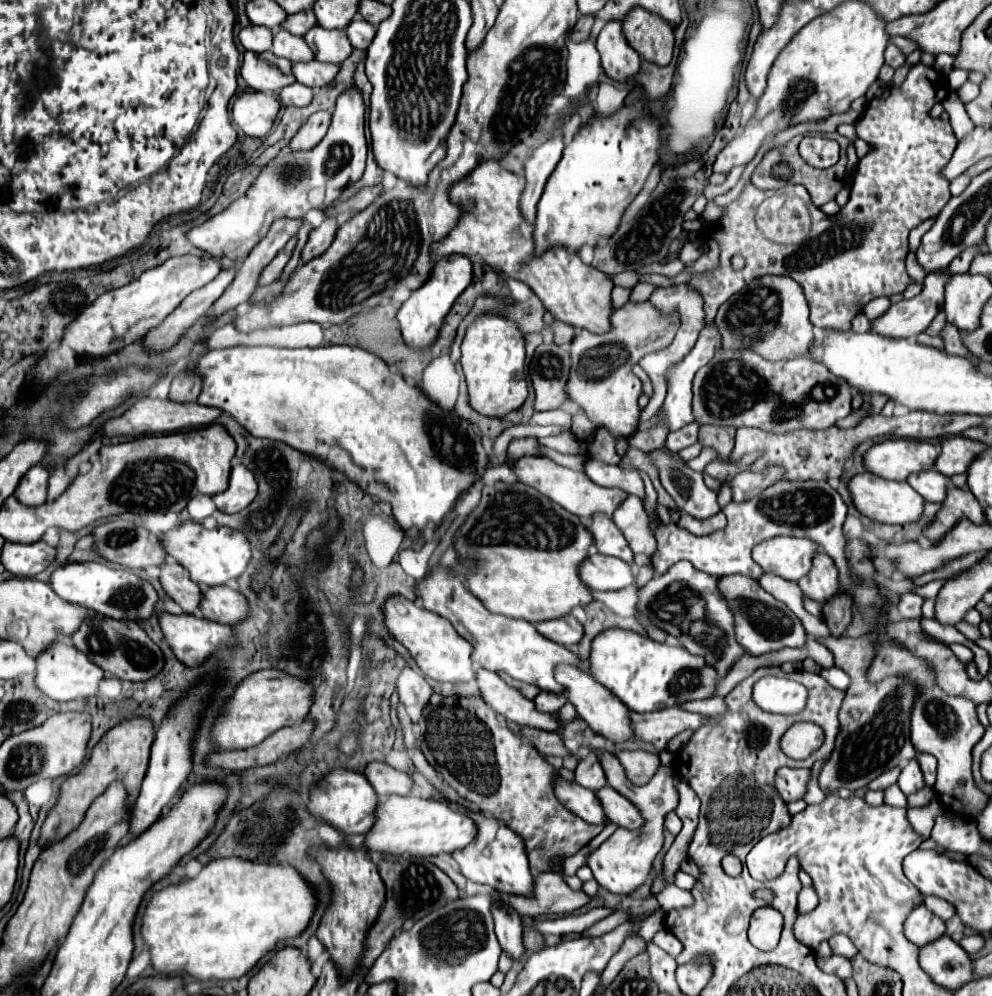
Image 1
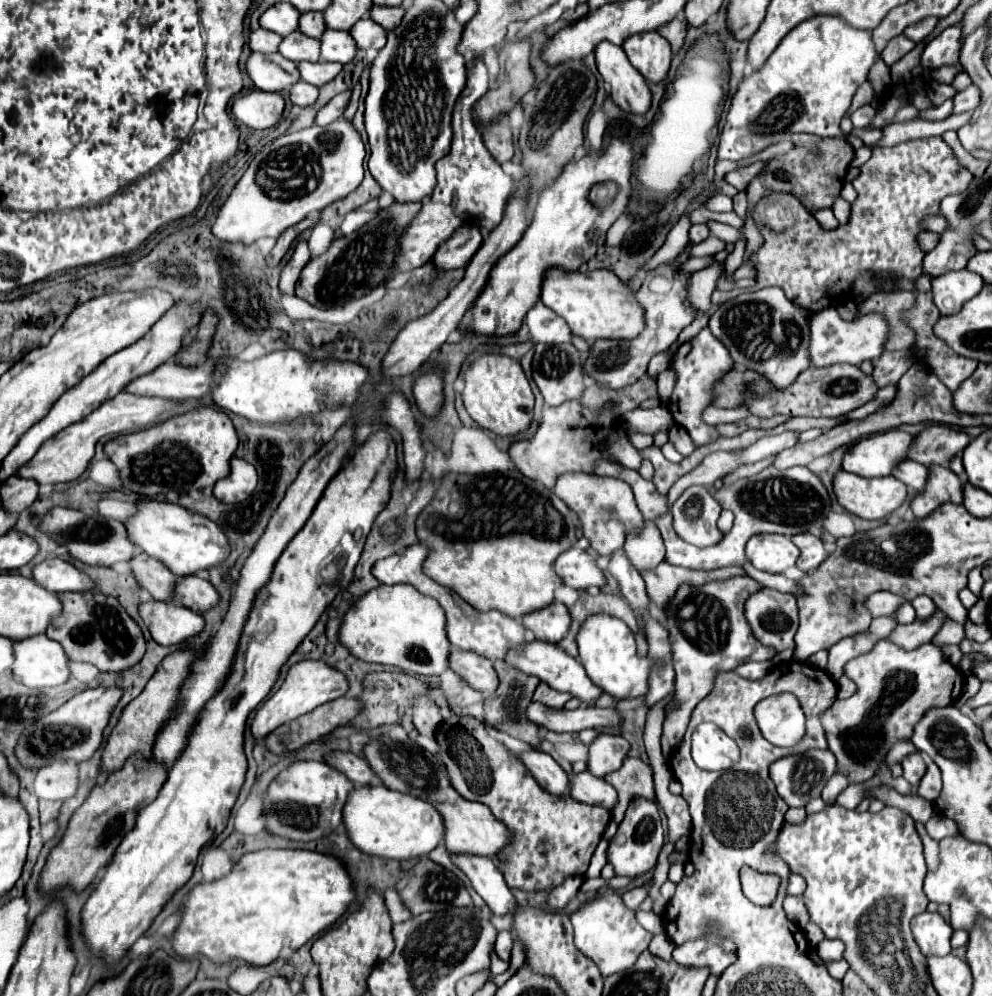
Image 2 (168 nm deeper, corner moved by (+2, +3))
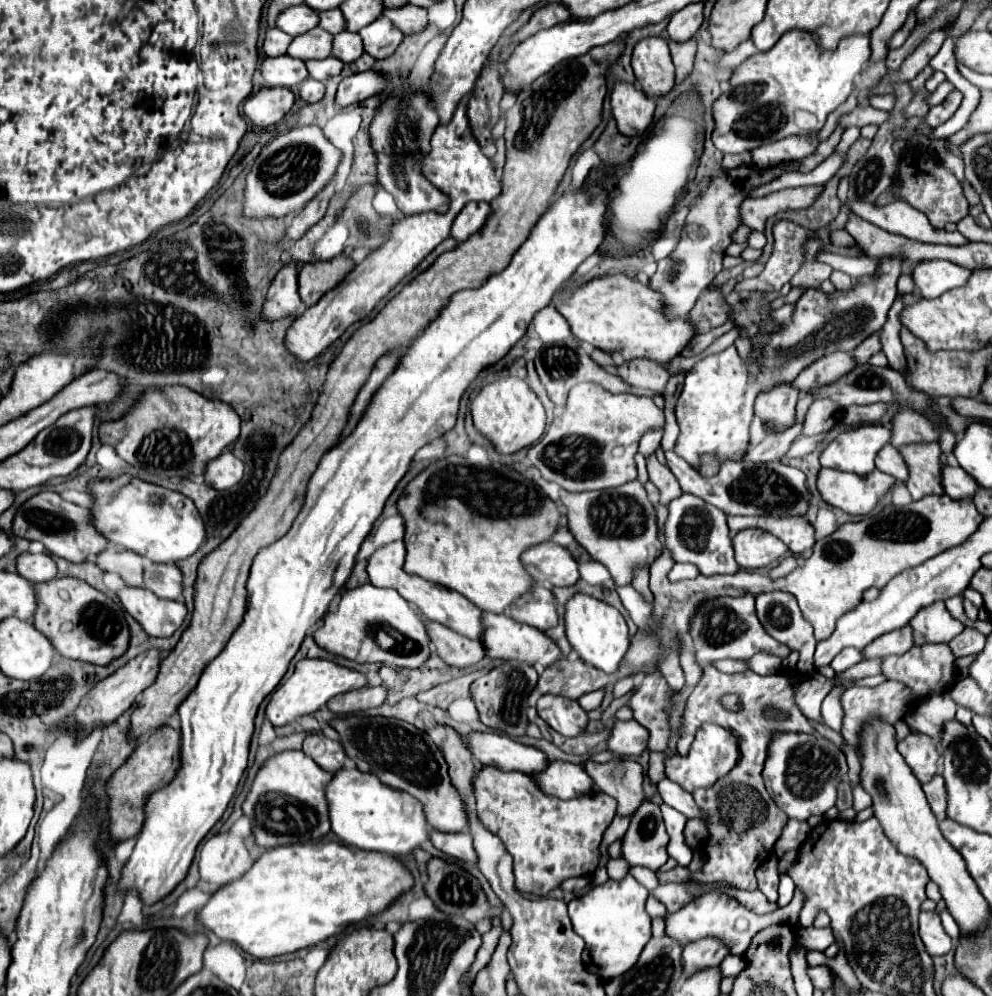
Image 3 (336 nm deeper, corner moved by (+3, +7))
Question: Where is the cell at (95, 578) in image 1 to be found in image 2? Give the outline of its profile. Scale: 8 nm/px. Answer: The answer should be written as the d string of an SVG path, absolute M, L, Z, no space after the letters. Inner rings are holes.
M52 558L36 564L32 574L40 586L52 592L80 592L84 590L84 586L90 588L94 586L86 574L82 574L78 568L74 568L72 564L60 558Z

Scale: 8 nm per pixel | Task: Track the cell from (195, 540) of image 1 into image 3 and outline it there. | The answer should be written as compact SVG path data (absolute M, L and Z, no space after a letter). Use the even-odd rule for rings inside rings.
M131 476L95 480L91 484L91 492L95 498L95 508L91 512L95 516L97 530L107 536L109 542L133 550L151 562L175 564L193 556L207 542L207 532L203 520L199 520L193 500L179 492Z

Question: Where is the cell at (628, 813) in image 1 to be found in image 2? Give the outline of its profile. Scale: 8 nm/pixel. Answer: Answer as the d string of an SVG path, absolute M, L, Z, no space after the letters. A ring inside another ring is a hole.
M588 770L570 776L570 796L578 802L592 804L592 806L604 806L608 810L612 810L618 800L616 790L602 778L592 776Z

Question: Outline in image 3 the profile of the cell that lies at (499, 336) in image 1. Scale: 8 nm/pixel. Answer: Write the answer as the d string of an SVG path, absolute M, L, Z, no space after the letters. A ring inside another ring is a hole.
M501 376L485 384L475 398L471 398L471 416L475 428L495 446L501 454L513 454L521 448L533 446L545 430L545 410L537 394L525 380L515 376Z

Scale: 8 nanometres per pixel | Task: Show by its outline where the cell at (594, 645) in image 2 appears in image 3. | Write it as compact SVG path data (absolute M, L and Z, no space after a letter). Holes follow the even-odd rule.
M577 594L567 602L565 626L567 626L567 640L571 642L573 650L585 664L599 668L605 674L615 674L619 670L619 664L629 648L627 640L629 634L627 634L627 624L623 616L617 612L617 608L611 608L609 604L603 604L593 596Z

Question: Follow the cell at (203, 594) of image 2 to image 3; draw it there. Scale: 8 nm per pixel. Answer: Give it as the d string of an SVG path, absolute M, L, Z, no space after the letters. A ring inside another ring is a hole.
M153 564L145 566L145 586L165 600L183 598L183 572L175 564Z

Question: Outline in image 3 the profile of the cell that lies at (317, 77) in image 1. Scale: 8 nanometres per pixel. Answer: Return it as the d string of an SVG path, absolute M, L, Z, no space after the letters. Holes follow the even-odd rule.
M329 56L323 60L307 60L305 66L307 66L309 76L313 80L321 80L321 82L325 82L331 76L337 76L343 70L343 62L337 60L335 56Z

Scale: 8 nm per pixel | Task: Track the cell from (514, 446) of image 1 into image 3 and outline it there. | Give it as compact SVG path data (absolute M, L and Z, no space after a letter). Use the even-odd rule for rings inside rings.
M577 384L545 436L529 448L527 458L547 482L555 482L569 492L613 488L637 478L633 456L639 438L643 432L663 424L663 410L649 396L611 394L597 384Z

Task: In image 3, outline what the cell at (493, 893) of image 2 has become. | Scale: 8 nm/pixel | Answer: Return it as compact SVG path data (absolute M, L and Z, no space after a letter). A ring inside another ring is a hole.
M431 830L431 842L437 850L445 852L447 856L453 856L453 858L469 862L469 864L479 862L479 858L475 856L471 834L467 834L467 832L443 834L443 832L437 832L437 830Z

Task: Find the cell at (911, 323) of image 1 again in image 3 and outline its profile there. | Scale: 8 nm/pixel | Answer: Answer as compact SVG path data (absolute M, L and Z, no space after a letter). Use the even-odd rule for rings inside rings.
M833 352L827 354L819 360L815 360L811 366L807 366L795 380L793 384L801 390L807 392L807 388L813 388L815 384L829 384L835 378L843 376L851 368L855 368L855 358L849 352Z

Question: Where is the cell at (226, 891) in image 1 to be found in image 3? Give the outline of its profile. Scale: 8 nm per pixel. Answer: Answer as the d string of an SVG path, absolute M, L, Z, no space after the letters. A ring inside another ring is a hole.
M337 842L277 846L265 850L239 880L233 880L231 884L225 884L217 892L213 892L209 902L199 910L197 922L211 930L219 940L233 942L253 958L265 960L315 946L321 940L343 932L349 924L361 922L363 918L385 910L411 886L413 876L393 856L383 856L359 848L353 850Z

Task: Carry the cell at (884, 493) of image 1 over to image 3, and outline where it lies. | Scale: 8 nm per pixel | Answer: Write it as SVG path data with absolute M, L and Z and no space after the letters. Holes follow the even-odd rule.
M821 468L817 488L823 500L853 516L869 514L879 500L893 488L897 480L879 470L867 476L857 476L841 470Z

